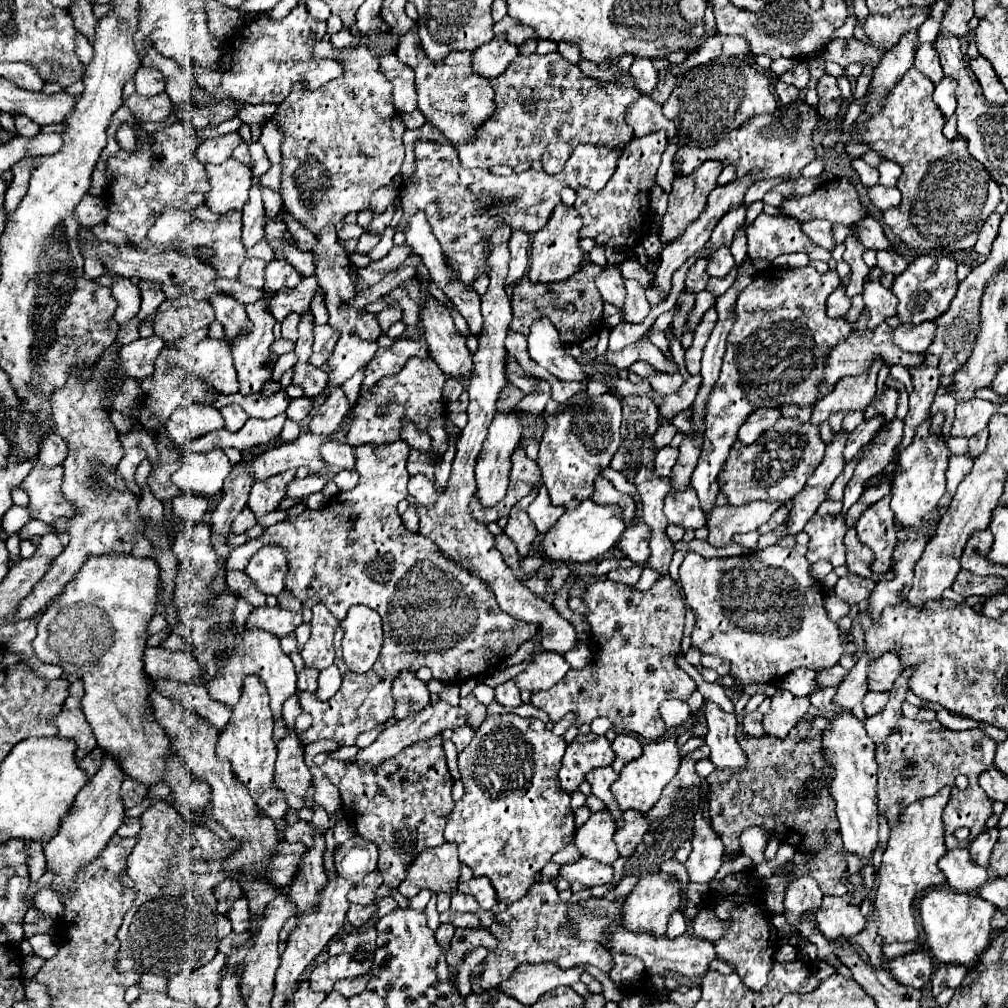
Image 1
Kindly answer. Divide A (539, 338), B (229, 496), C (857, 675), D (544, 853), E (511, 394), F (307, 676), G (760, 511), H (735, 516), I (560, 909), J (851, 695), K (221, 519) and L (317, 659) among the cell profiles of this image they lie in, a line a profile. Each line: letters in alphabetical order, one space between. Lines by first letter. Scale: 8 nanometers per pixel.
A
B K
C J
D
E
F
G H
I
L

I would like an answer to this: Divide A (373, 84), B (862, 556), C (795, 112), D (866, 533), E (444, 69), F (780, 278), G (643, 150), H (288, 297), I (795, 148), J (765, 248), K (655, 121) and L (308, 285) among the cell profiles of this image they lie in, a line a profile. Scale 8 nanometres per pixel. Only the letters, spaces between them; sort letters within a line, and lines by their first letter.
A
B
C I
D
E
F
G
H L
J
K

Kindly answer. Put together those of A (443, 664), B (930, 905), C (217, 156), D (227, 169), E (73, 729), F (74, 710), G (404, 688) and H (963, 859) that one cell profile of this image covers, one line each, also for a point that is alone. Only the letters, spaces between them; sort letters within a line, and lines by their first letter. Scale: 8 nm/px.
A
B
C
D
E F
G
H

